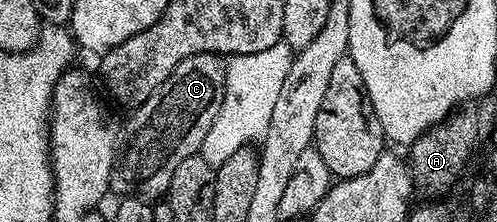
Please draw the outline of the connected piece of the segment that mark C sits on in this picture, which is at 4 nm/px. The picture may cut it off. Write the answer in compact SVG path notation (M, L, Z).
M216 54L188 56L124 122L124 145L110 174L110 190L118 196L158 200L170 189L172 173L188 156L199 153L224 104L226 67Z

